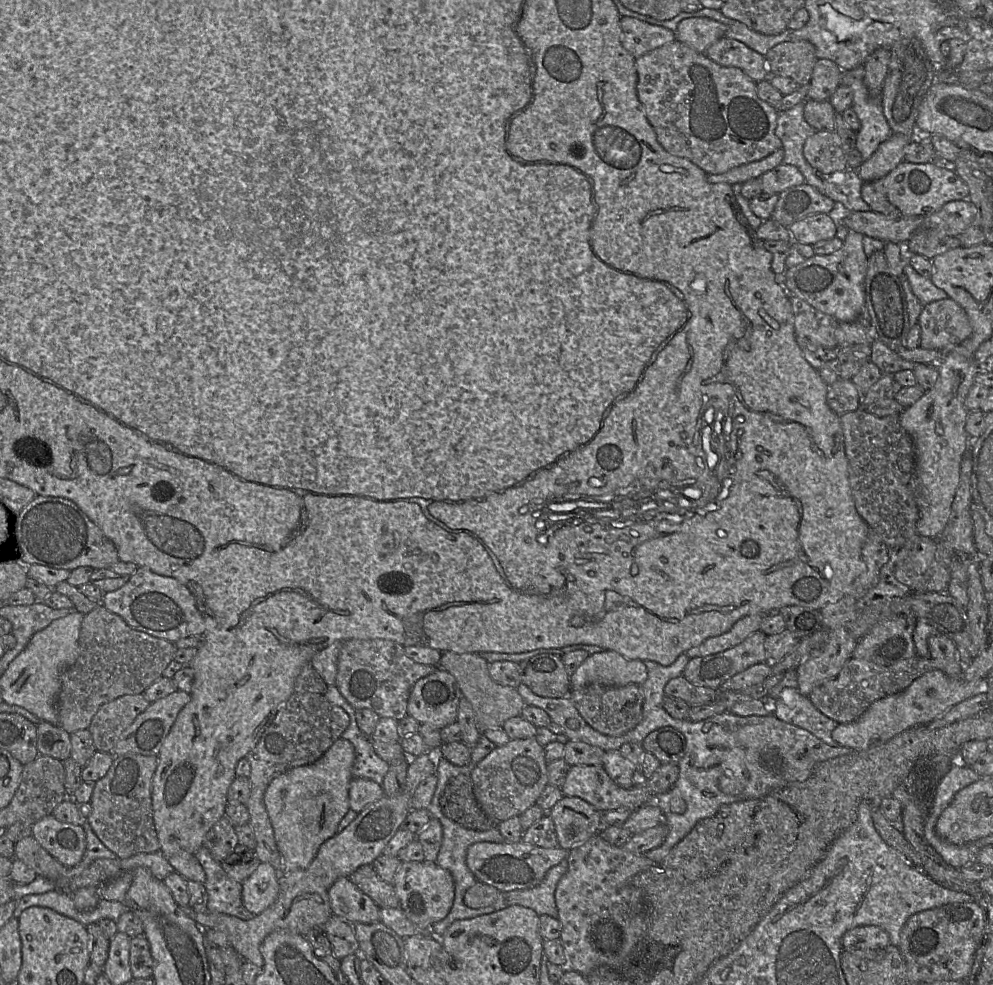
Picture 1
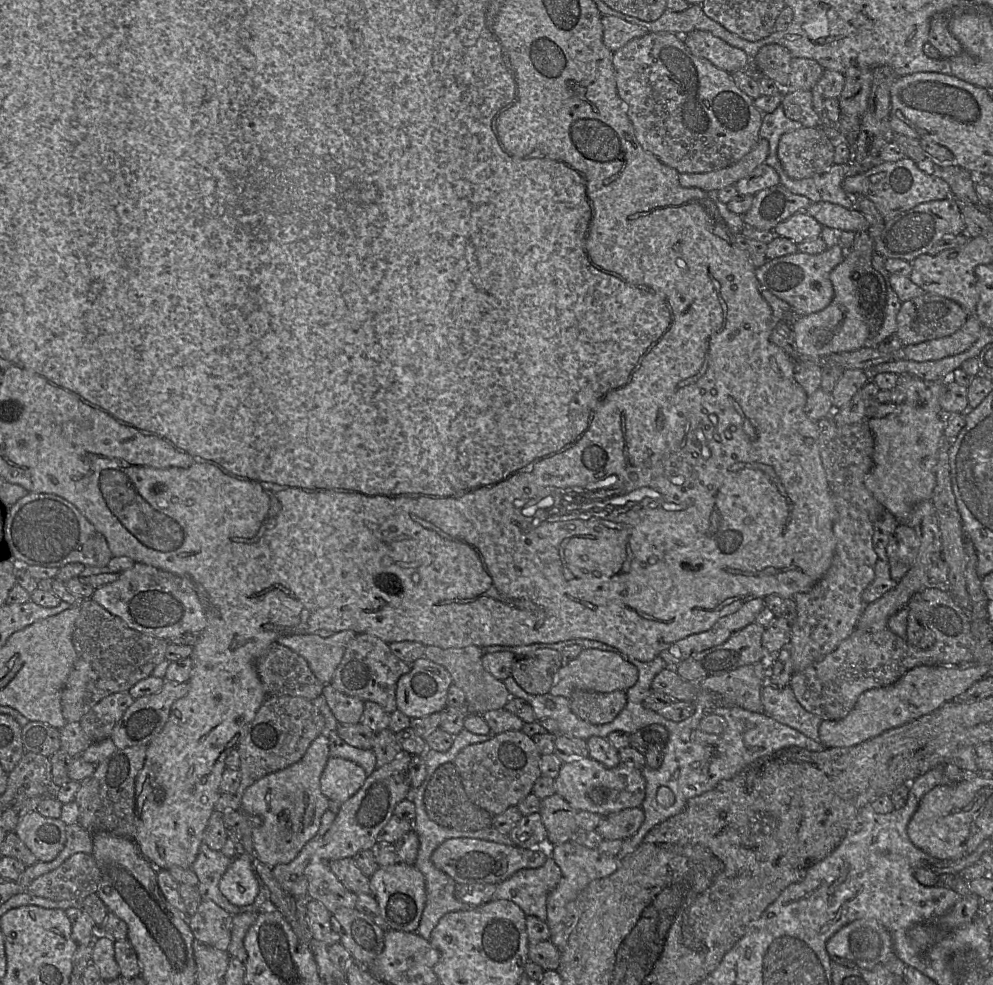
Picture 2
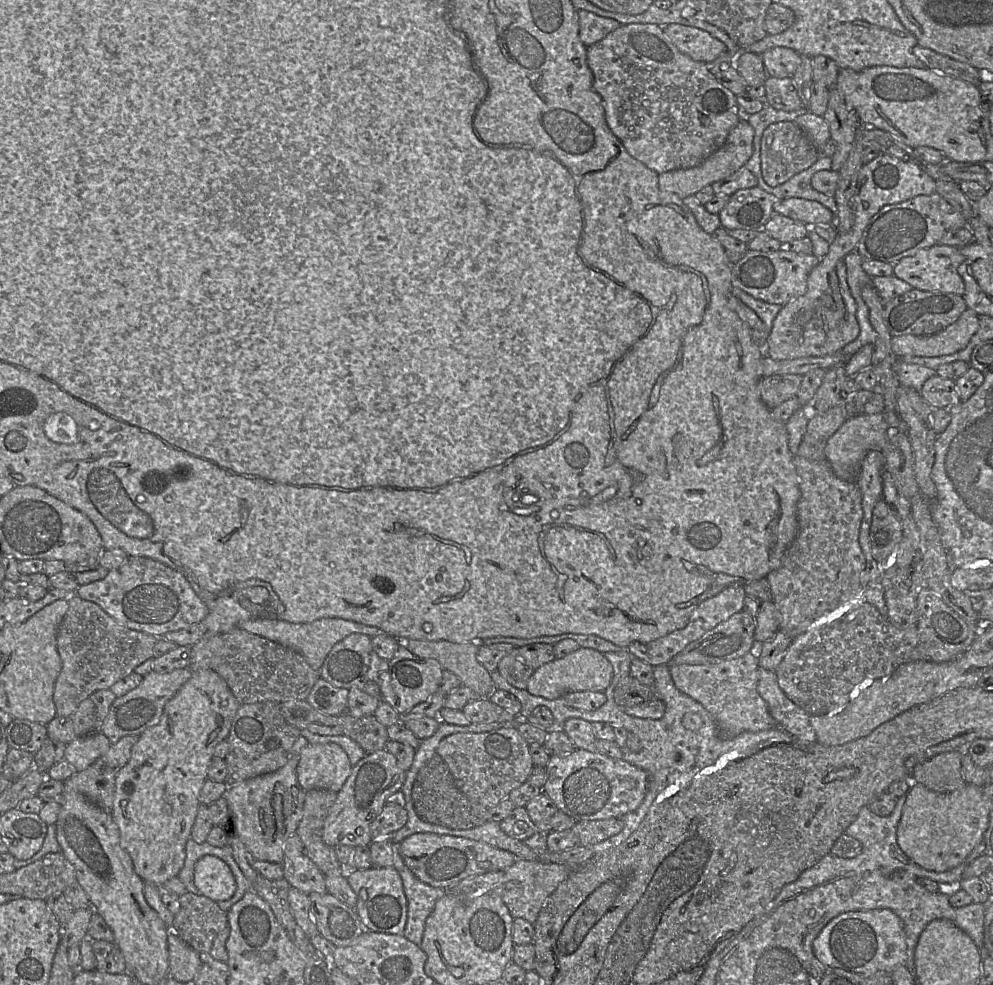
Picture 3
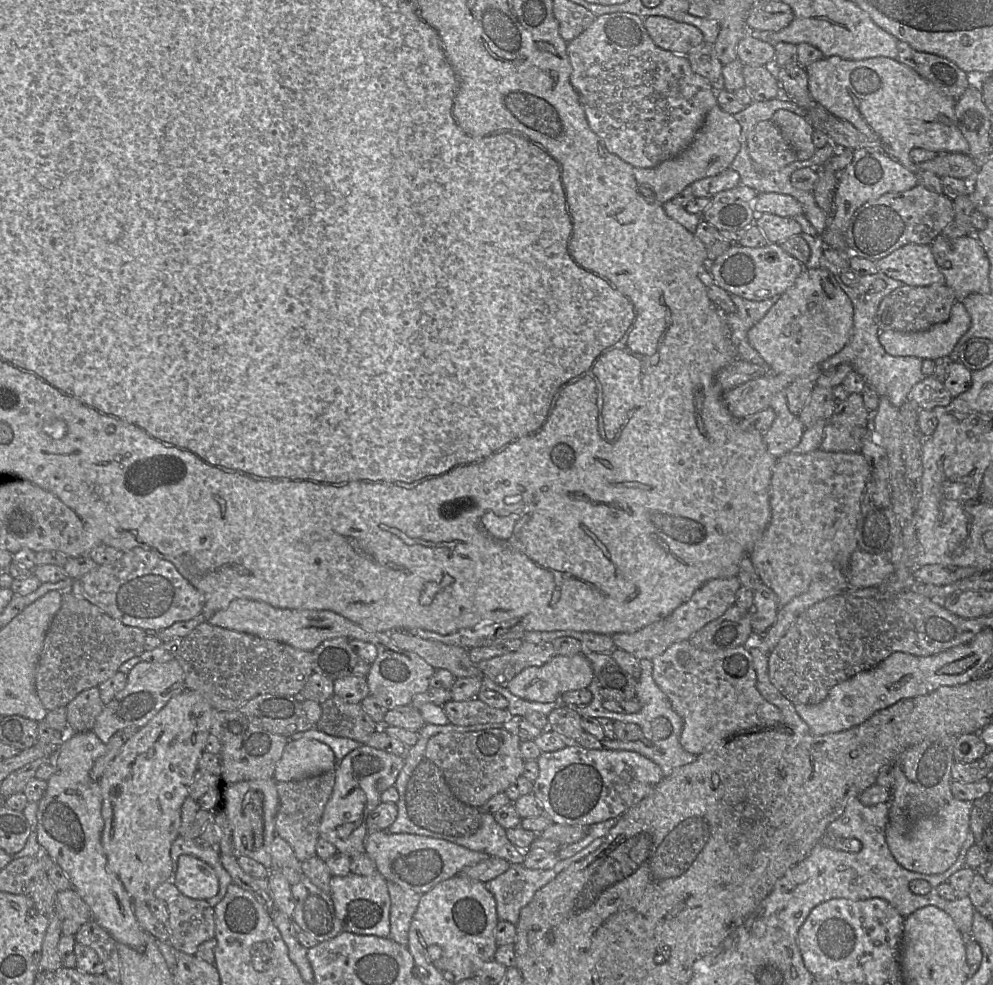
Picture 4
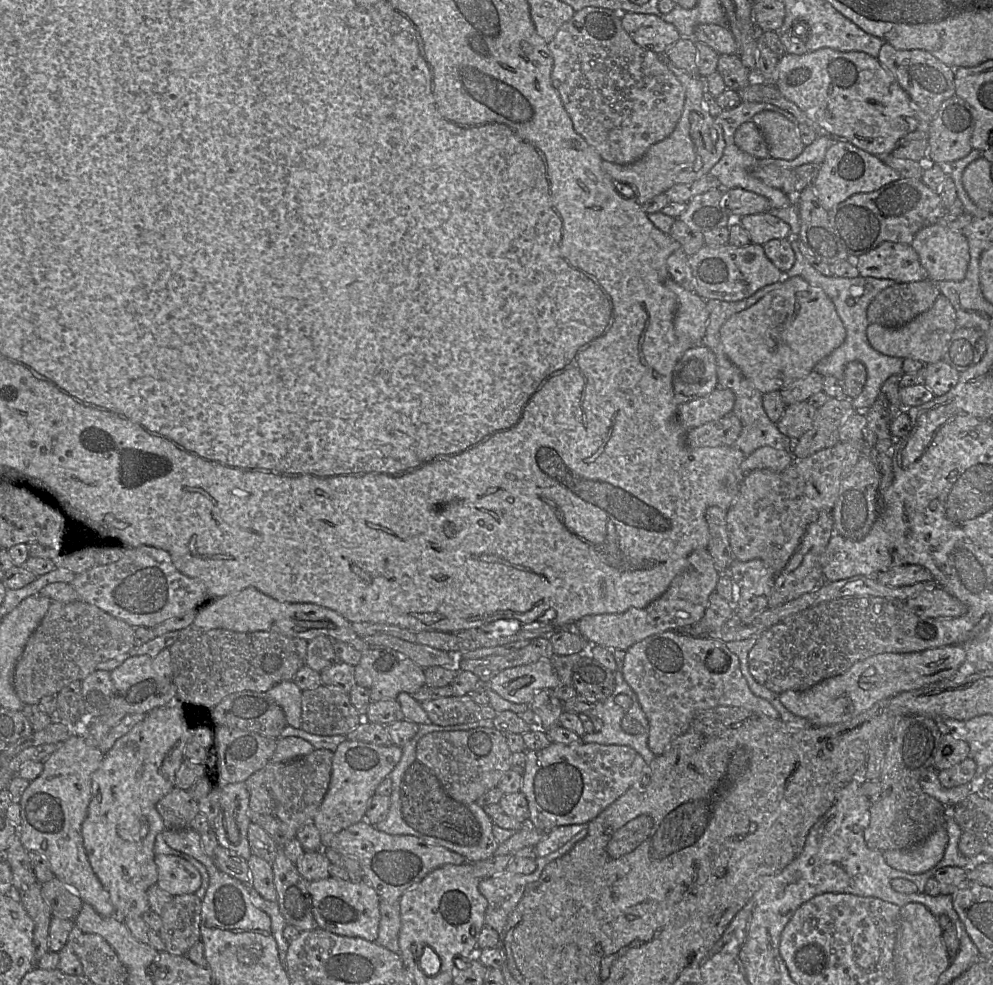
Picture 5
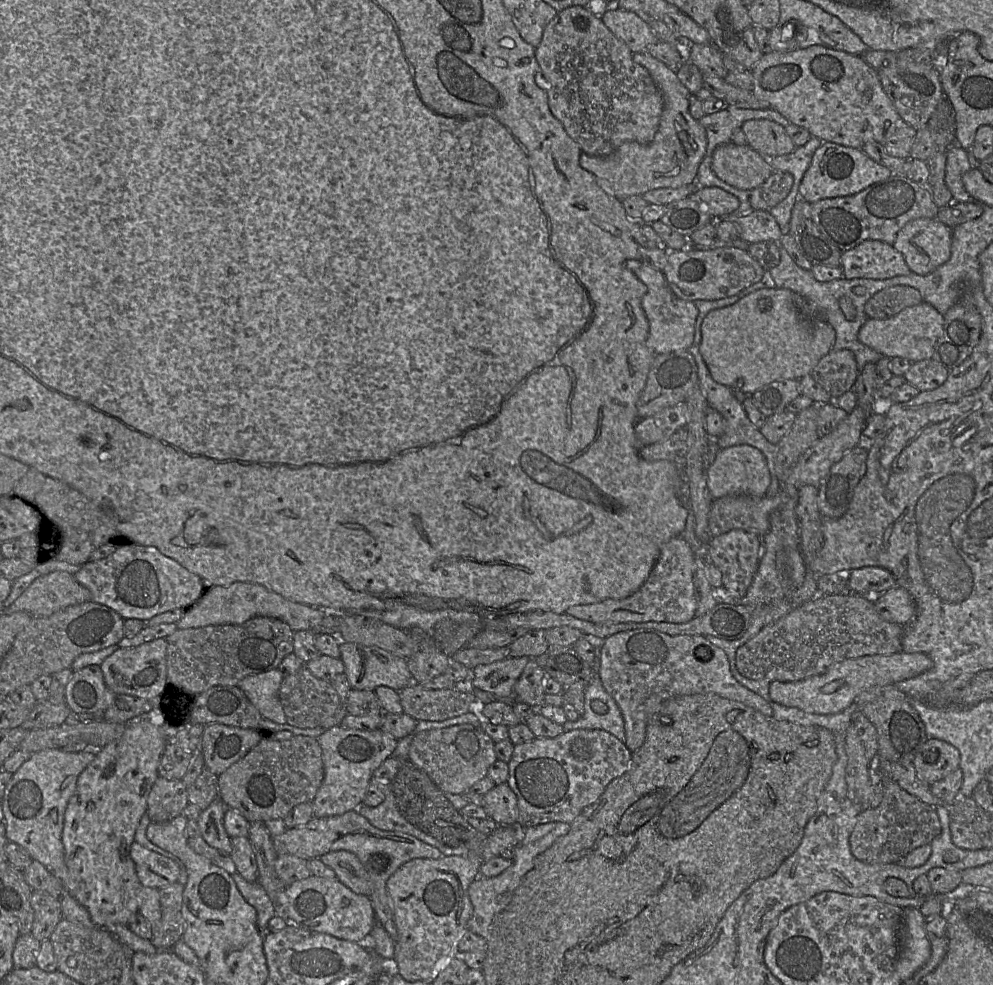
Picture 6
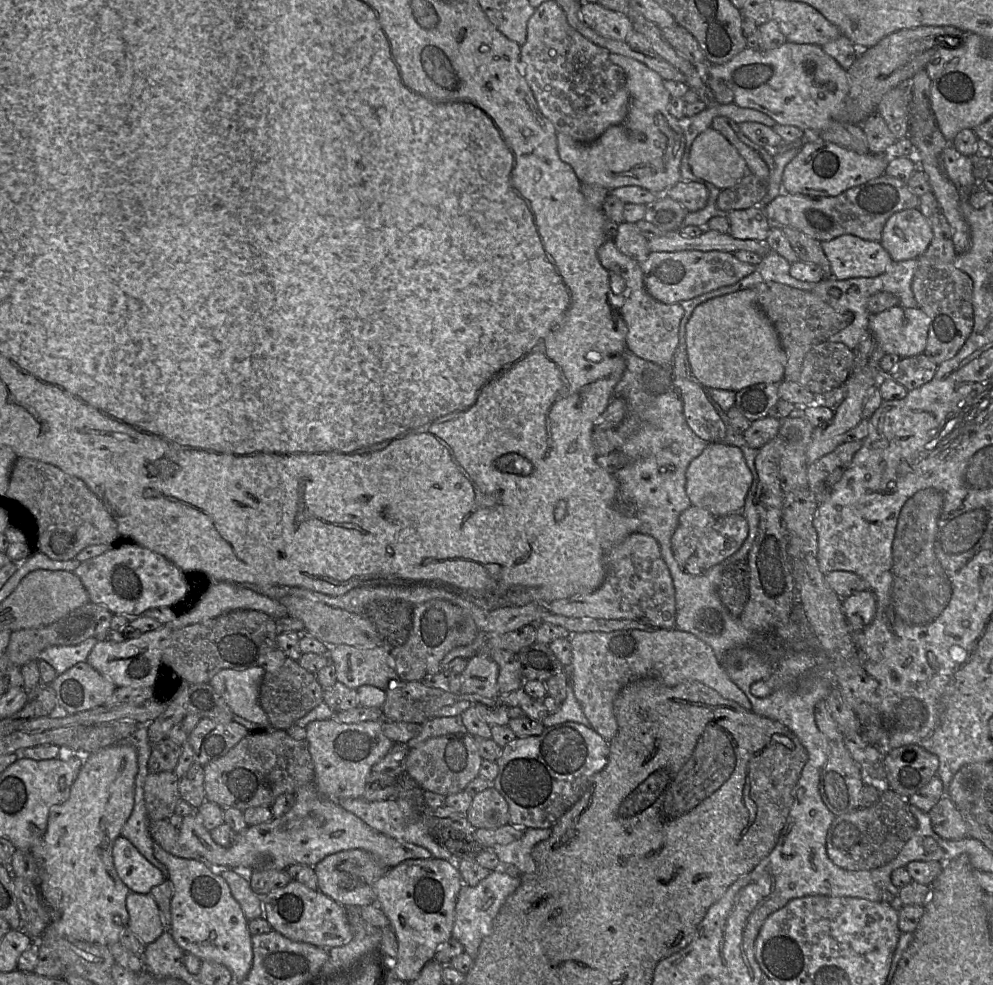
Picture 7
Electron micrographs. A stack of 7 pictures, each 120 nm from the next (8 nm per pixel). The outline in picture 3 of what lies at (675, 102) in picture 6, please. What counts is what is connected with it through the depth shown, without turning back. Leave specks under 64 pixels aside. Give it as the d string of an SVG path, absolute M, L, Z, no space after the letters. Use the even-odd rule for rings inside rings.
M742 119L729 133L725 143L699 165L688 169L677 169L658 174L658 185L662 191L676 194L684 199L695 195L706 186L727 178L745 166L753 154L754 129Z

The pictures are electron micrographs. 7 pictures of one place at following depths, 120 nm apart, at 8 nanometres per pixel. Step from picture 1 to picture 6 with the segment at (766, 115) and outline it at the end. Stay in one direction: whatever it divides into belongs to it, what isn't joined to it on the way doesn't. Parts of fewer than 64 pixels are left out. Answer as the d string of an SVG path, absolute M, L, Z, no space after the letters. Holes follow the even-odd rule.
M583 6L559 11L545 27L541 42L535 49L550 111L582 152L604 157L624 142L647 144L653 140L664 108L662 94L648 70L634 62L633 52L611 32L600 16Z

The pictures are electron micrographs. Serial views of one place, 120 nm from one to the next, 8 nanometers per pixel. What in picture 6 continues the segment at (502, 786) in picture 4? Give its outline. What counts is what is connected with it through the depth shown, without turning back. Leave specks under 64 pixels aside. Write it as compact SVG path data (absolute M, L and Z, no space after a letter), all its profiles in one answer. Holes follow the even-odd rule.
M468 724L419 733L410 746L408 759L424 770L443 793L452 795L470 792L497 761L495 742L480 727Z

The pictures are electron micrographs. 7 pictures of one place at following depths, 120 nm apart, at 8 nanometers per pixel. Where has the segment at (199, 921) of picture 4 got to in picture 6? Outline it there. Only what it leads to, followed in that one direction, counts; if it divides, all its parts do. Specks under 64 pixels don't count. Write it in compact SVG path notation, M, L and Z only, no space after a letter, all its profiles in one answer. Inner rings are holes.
M175 882L159 889L162 918L152 935L152 943L159 951L172 950L182 939L185 921L181 909L184 885Z

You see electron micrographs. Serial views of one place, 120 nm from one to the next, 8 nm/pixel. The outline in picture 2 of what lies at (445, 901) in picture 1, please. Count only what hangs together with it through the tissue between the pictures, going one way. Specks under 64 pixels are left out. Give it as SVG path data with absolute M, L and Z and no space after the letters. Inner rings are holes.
M396 863L380 867L370 877L371 895L378 903L387 930L416 932L426 904L425 878L413 864Z

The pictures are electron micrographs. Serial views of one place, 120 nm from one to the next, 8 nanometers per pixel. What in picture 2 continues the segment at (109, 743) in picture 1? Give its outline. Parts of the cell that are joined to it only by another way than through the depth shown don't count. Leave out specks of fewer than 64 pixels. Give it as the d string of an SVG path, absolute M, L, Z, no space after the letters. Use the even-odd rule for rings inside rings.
M128 692L111 694L94 705L80 720L80 726L90 743L110 738L112 730L134 698Z

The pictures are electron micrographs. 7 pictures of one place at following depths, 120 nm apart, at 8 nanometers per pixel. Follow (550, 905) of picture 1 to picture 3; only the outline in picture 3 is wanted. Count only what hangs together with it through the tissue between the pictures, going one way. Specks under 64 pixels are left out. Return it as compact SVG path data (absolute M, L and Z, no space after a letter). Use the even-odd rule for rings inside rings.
M538 859L518 860L504 871L492 892L500 897L513 918L523 918L533 924L547 898L572 870L567 865L545 863Z

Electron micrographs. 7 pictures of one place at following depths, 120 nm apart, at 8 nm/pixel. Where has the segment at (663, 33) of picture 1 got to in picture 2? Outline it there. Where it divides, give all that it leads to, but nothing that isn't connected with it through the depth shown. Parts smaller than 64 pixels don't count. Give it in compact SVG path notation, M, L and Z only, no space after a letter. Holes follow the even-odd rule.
M602 15L601 22L603 43L613 52L625 46L629 41L649 33L646 28L615 16Z

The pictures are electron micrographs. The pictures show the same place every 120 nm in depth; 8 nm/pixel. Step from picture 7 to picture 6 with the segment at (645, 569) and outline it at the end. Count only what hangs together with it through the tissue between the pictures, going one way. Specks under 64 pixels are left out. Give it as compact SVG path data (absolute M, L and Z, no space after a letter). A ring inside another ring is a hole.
M672 538L662 545L659 557L644 584L624 599L571 606L566 614L592 623L686 623L696 616L697 604L694 594L696 556L688 543Z

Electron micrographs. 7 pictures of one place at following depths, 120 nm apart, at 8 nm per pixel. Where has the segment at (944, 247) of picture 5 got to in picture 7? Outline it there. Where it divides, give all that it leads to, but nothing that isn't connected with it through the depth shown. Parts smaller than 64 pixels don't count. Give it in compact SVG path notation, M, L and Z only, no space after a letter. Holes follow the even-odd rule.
M905 209L892 215L882 231L880 244L893 261L917 259L929 247L933 230L919 209Z

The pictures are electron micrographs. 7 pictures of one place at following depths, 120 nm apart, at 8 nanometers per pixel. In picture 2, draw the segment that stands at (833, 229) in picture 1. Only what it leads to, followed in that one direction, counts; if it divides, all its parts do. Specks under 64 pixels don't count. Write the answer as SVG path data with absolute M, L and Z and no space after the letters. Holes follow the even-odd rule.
M801 212L777 224L773 231L777 236L785 237L798 244L820 238L822 228L823 226L815 218Z

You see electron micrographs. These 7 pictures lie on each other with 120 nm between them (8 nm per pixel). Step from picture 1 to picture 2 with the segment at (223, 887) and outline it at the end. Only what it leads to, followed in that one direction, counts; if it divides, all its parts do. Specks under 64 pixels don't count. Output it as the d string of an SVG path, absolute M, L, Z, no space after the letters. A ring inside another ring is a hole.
M202 842L197 857L190 867L198 877L197 888L202 899L214 902L232 916L247 912L260 912L273 907L268 900L267 889L264 886L261 887L255 901L248 906L238 907L227 900L219 889L219 883L232 861L221 851L212 850Z

